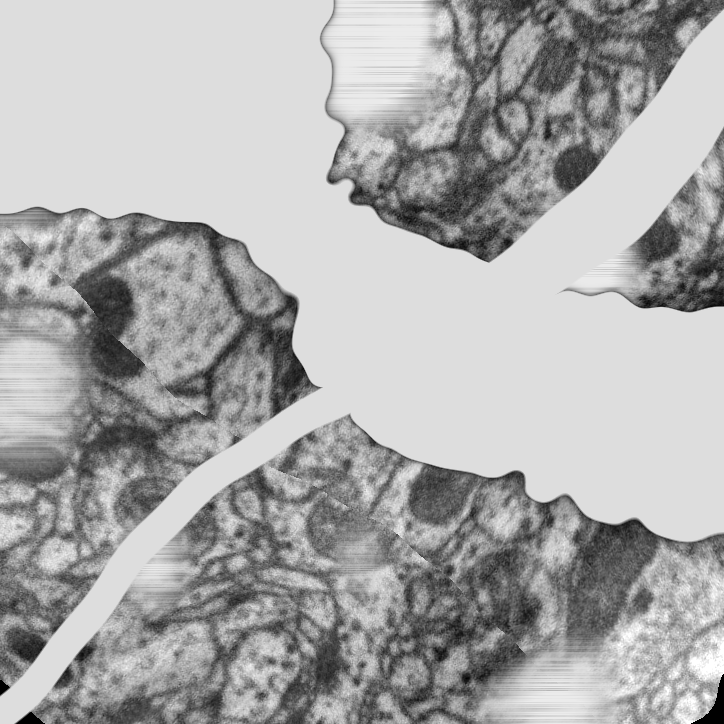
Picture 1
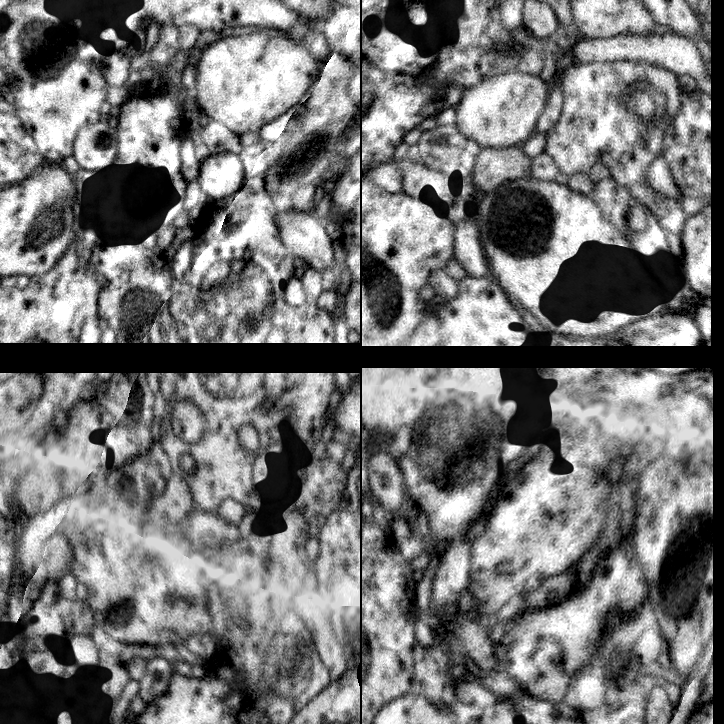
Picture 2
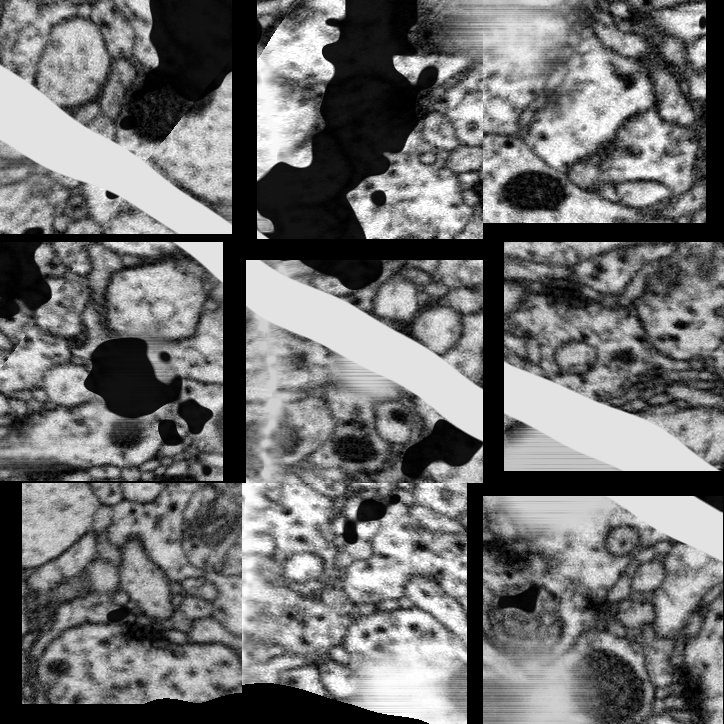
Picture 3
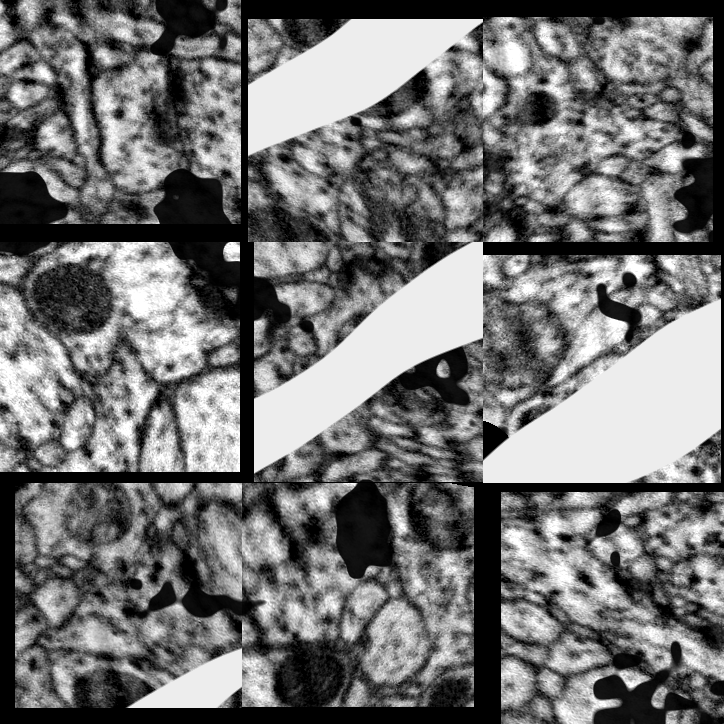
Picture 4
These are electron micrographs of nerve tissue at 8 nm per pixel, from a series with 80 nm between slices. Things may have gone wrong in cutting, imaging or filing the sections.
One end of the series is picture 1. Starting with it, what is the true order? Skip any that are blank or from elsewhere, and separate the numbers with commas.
1, 4, 3, 2

